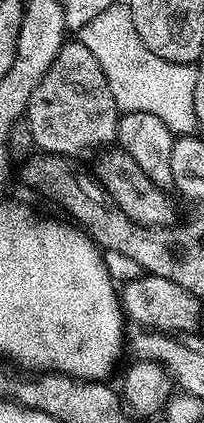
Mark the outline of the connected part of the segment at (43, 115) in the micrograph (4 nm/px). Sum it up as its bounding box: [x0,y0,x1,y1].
[27,38,119,158]

